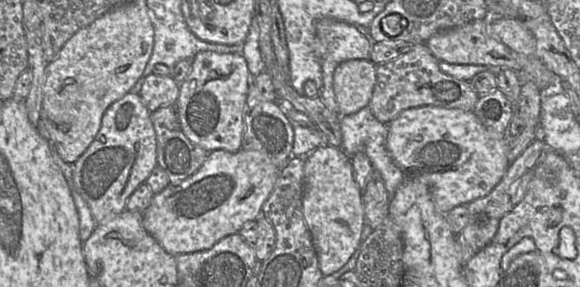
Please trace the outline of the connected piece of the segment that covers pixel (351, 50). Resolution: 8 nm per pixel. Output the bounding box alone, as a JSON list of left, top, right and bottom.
[315,17,373,114]

